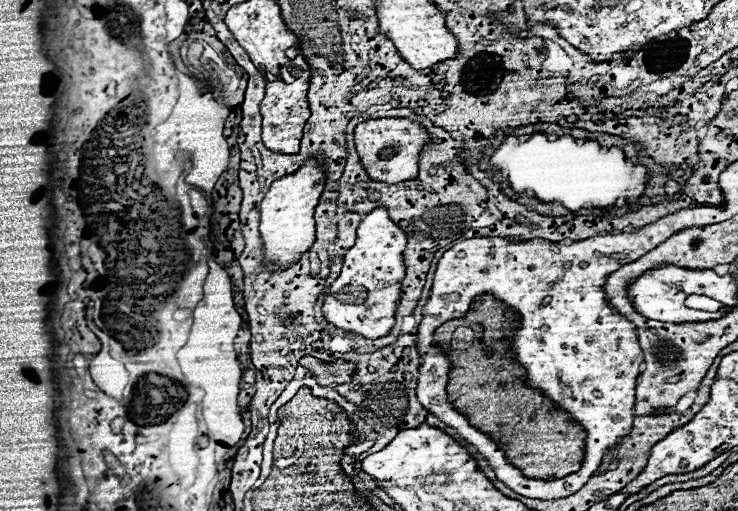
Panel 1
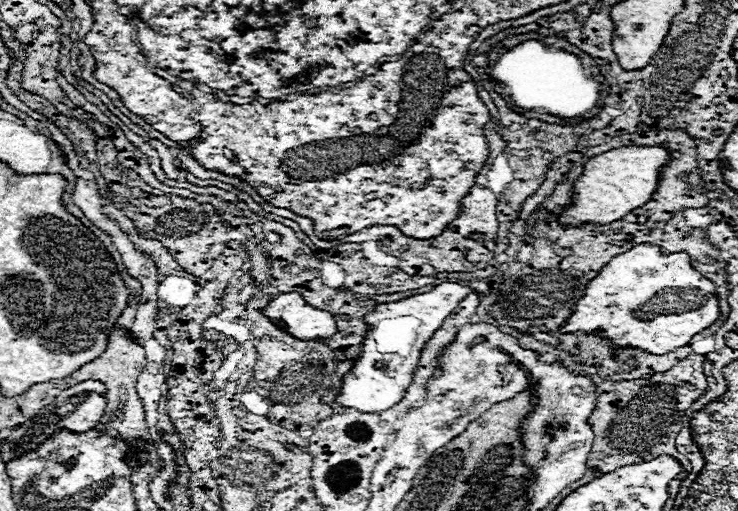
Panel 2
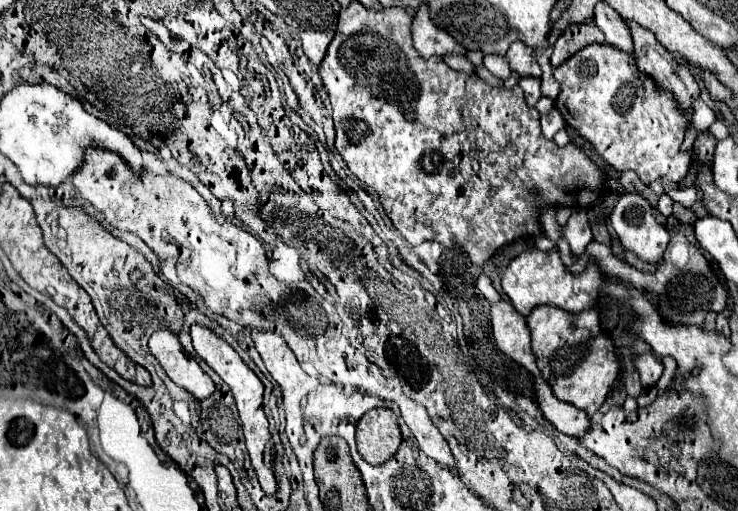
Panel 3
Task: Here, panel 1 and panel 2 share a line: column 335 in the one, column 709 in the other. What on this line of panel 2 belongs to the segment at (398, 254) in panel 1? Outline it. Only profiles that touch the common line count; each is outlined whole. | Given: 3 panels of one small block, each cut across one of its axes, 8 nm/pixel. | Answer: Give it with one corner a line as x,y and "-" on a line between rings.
638,244
628,252
614,256
598,272
598,276
586,284
582,298
572,308
572,316
558,328
558,332
560,334
600,332
604,338
610,340
612,348
638,348
648,354
666,354
688,344
688,340
696,332
708,328
714,320
718,320
720,316
718,298
708,294
716,294
716,288
710,280
700,276
690,266
688,254
676,252
664,256
660,254
660,248
656,244

